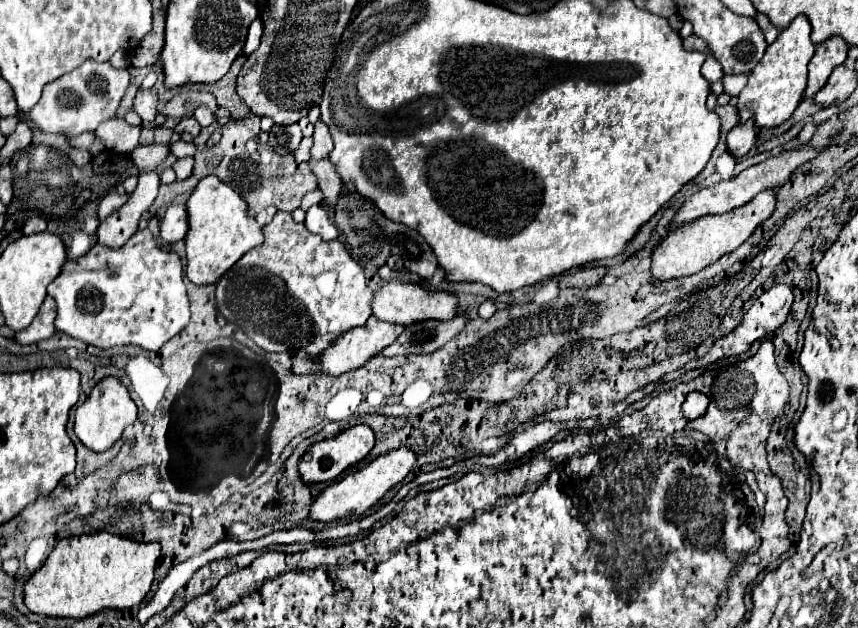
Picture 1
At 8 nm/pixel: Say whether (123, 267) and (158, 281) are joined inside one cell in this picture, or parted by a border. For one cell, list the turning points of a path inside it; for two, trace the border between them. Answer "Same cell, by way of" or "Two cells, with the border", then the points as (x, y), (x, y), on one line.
Same cell, by way of (147, 273), (160, 278)

